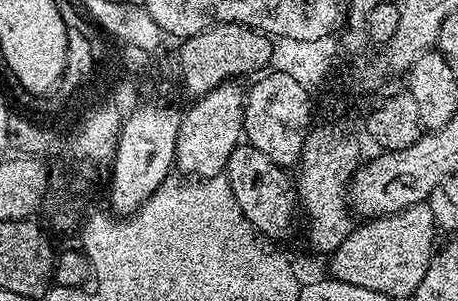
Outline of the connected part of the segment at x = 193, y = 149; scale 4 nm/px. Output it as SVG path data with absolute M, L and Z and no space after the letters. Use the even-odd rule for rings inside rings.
M234 81L224 82L222 86L218 86L202 96L196 97L195 102L188 110L185 110L183 119L181 120L181 128L177 132L177 148L175 149L175 166L180 175L190 176L195 180L204 178L218 178L226 171L227 161L233 152L233 148L237 148L241 144L243 133L243 100L245 97L244 87L239 87Z

